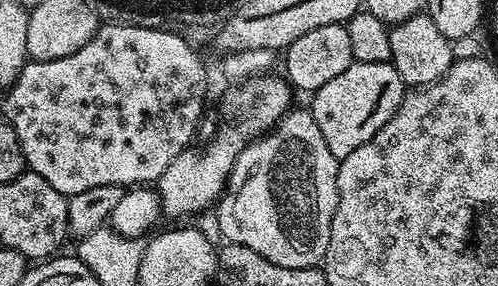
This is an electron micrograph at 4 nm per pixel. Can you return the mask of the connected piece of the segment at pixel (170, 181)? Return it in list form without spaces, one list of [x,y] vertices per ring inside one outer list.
[[[253,76],[234,84],[234,89],[227,90],[221,97],[221,130],[198,153],[193,147],[184,149],[171,167],[163,171],[155,183],[155,192],[161,199],[161,211],[166,218],[192,218],[216,206],[229,183],[238,155],[249,146],[250,141],[264,137],[270,129],[275,128],[289,112],[291,86],[284,76],[271,76]]]

